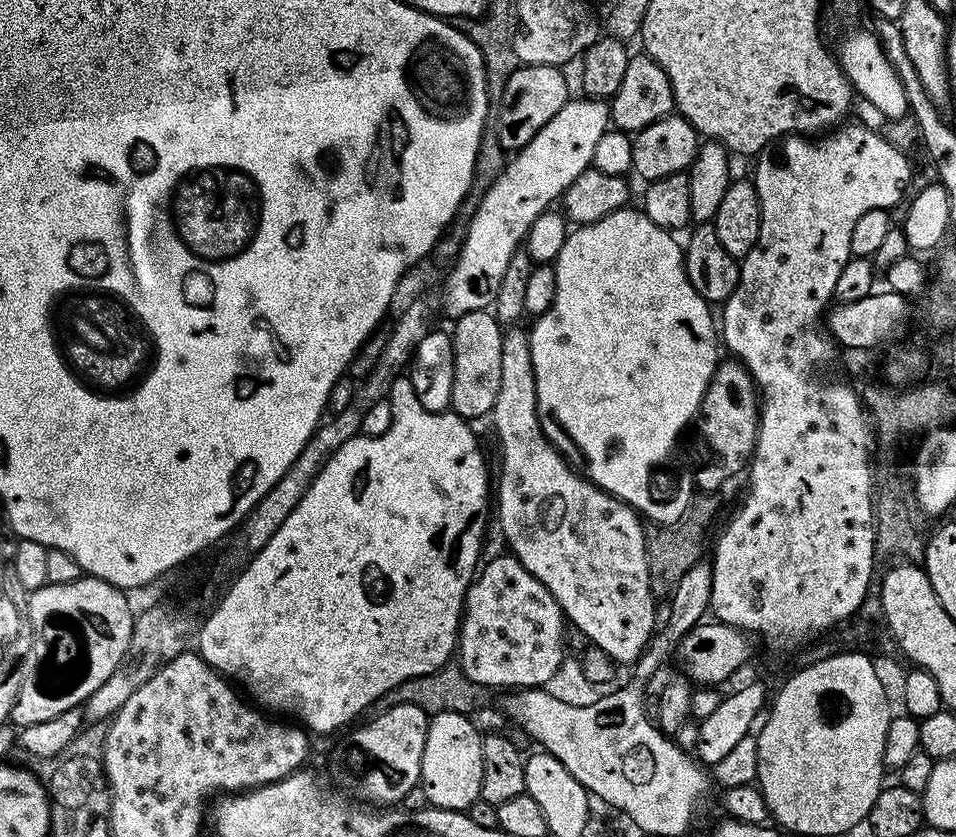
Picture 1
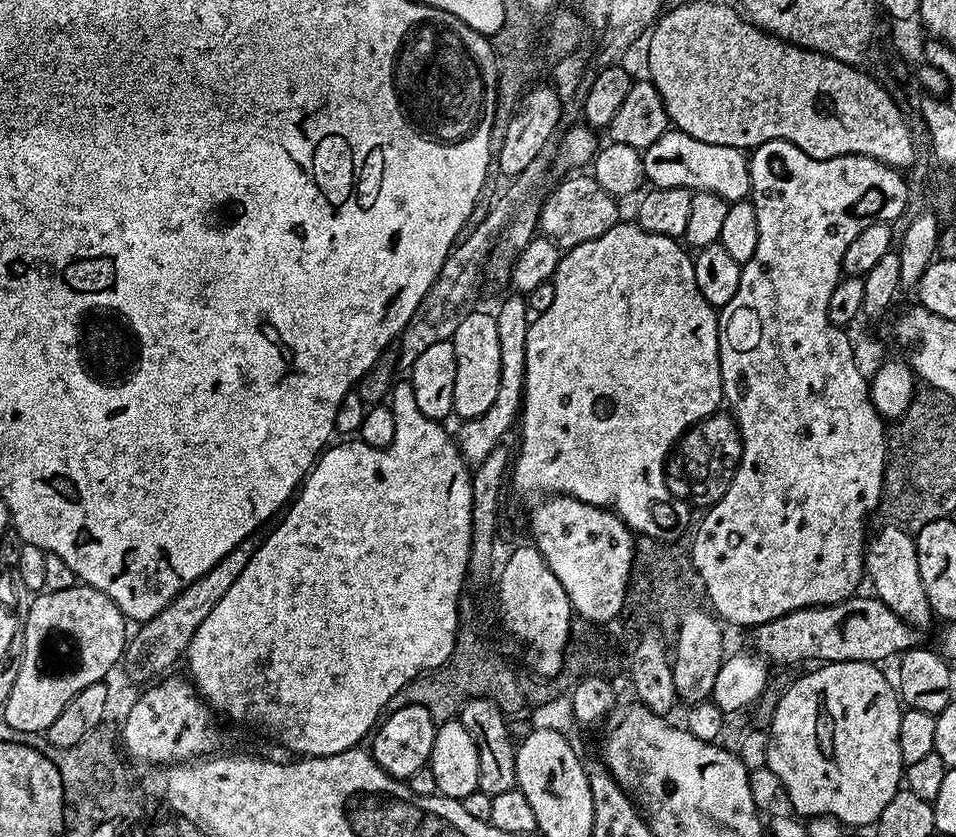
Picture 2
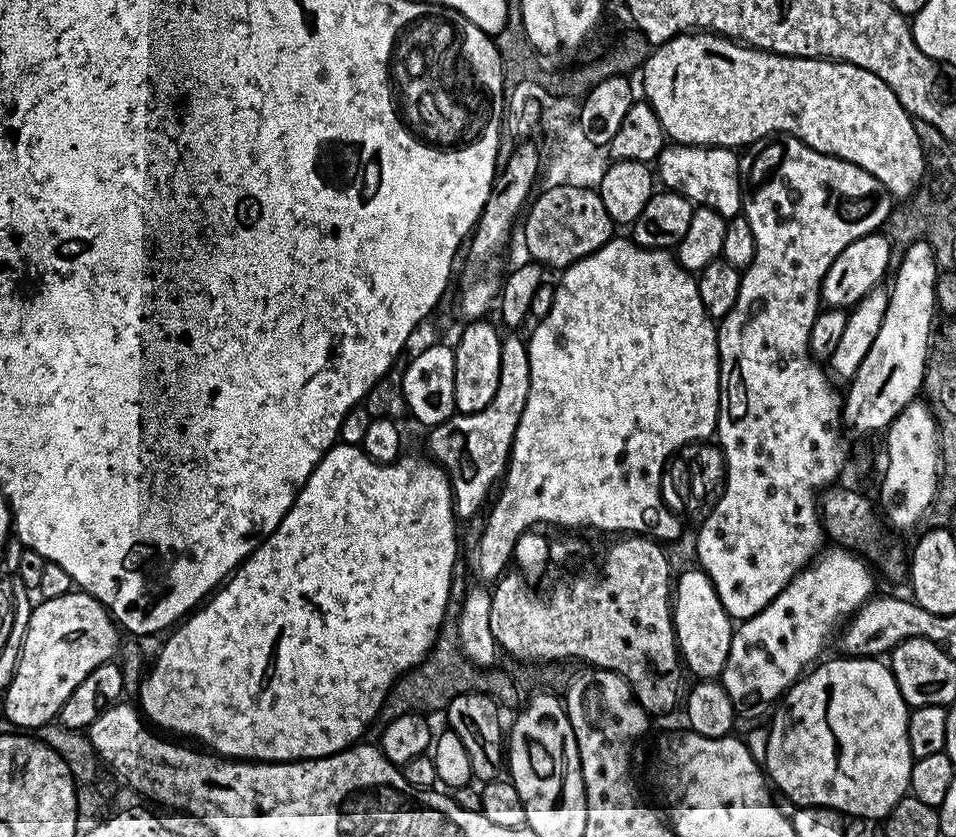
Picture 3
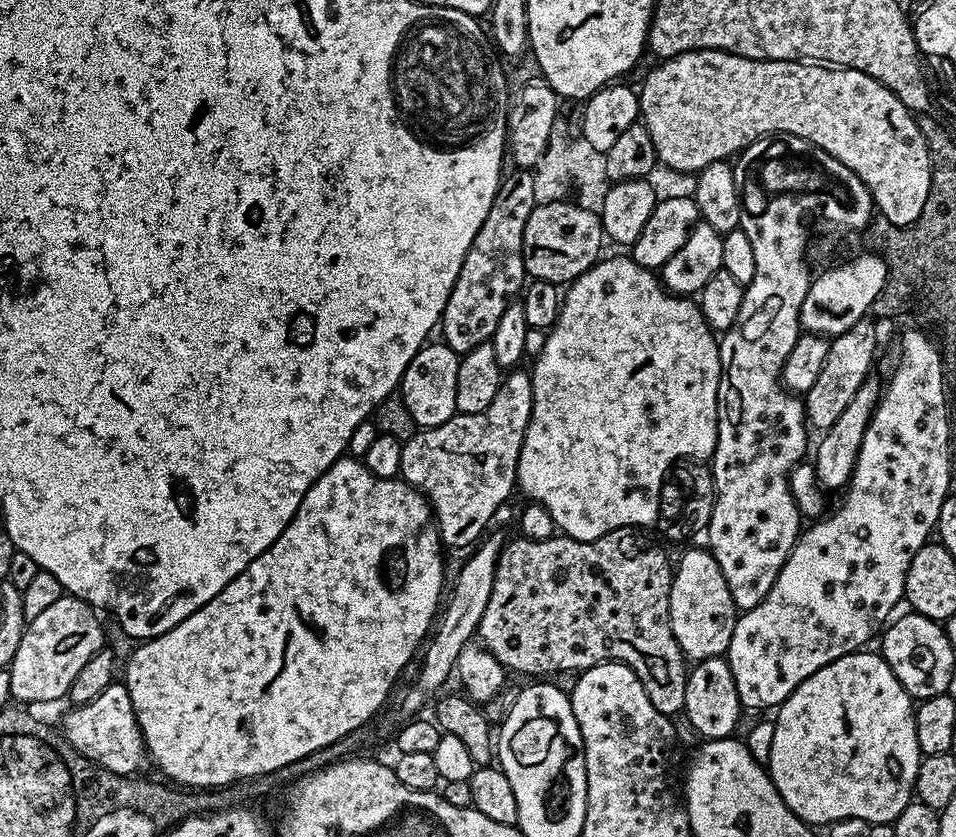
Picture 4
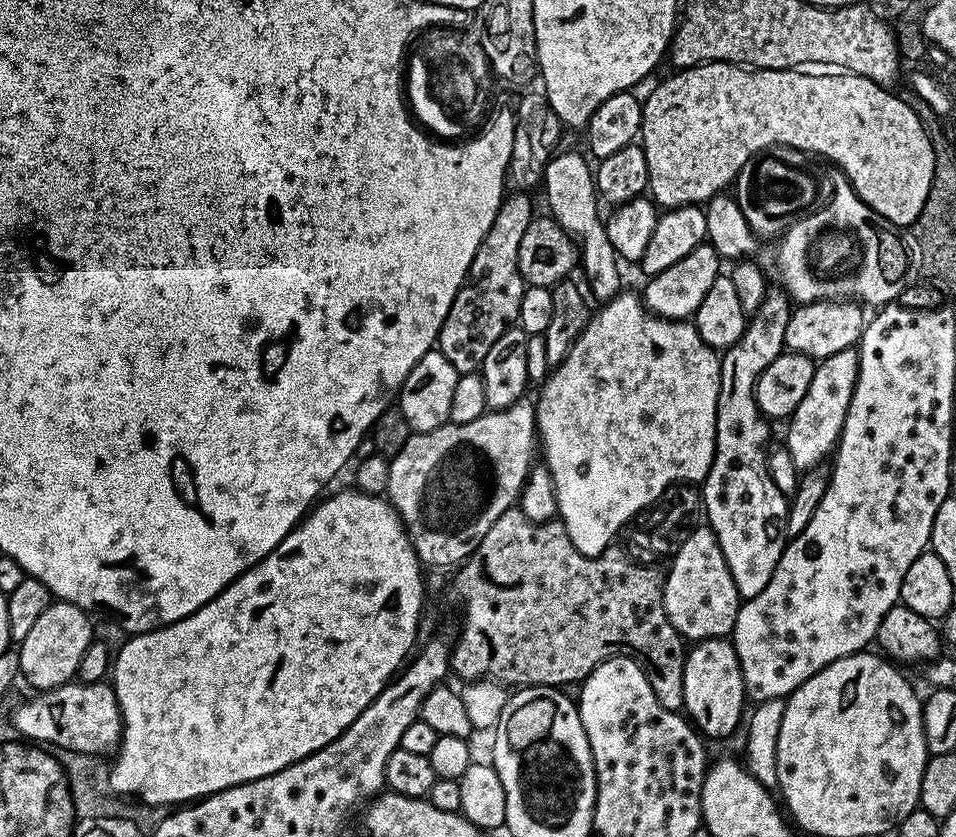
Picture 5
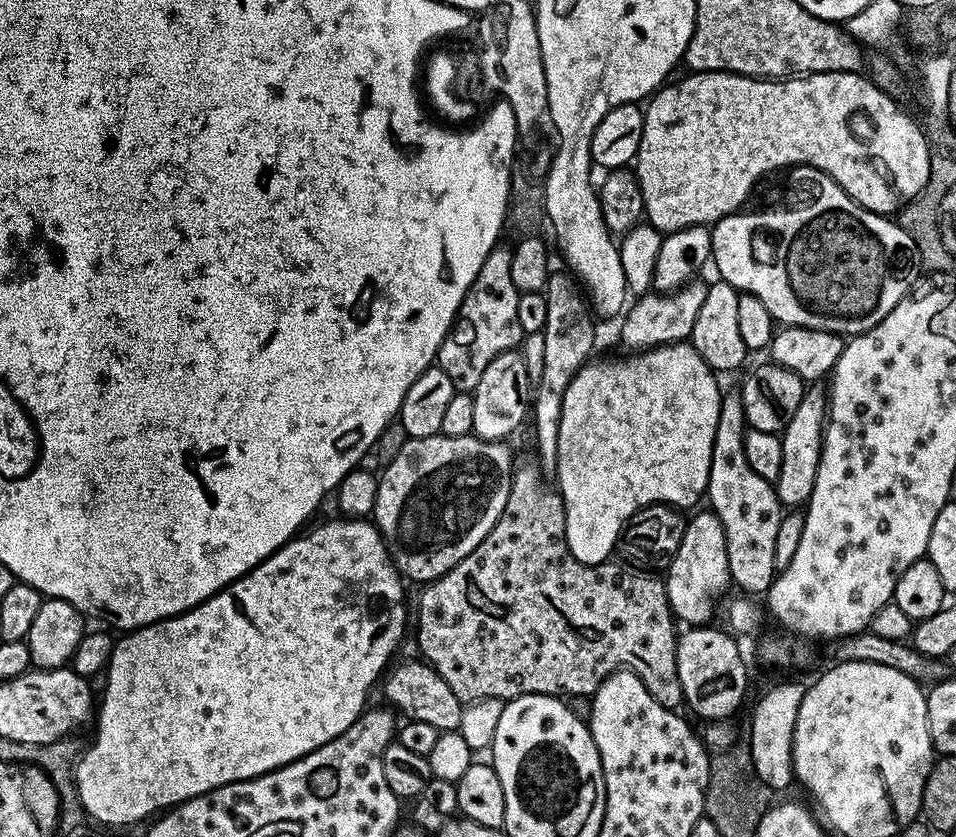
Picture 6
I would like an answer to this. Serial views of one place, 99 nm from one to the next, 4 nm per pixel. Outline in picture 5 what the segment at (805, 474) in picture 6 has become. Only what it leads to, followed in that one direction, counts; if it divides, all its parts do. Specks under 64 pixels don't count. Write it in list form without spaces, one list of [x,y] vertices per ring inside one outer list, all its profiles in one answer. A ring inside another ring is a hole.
[[[855,347],[838,350],[838,354],[830,354],[817,363],[814,378],[810,378],[810,390],[806,390],[806,398],[798,402],[798,406],[786,420],[786,425],[788,424],[786,447],[798,470],[815,469],[819,465],[816,463],[827,452],[829,455],[835,449],[840,432],[844,429],[859,369],[860,353]]]

